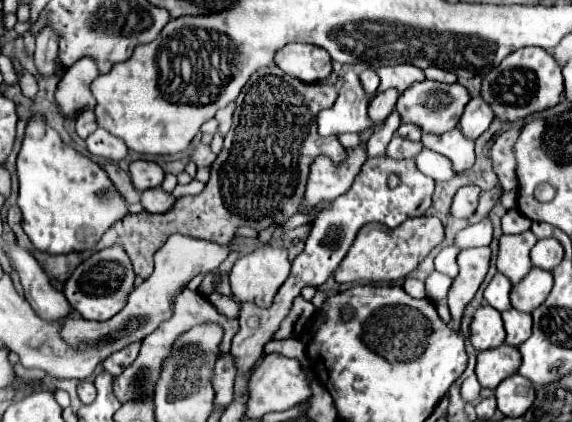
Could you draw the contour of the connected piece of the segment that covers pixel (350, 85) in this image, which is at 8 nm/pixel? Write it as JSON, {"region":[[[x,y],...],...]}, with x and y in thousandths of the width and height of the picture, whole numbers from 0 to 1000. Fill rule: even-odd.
{"region":[[[610,166],[603,175],[603,199],[593,213],[593,232],[575,261],[561,261],[554,275],[558,318],[572,322],[596,322],[603,313],[631,318],[638,308],[663,308],[666,294],[656,294],[645,270],[645,227],[631,209],[628,180]]]}

